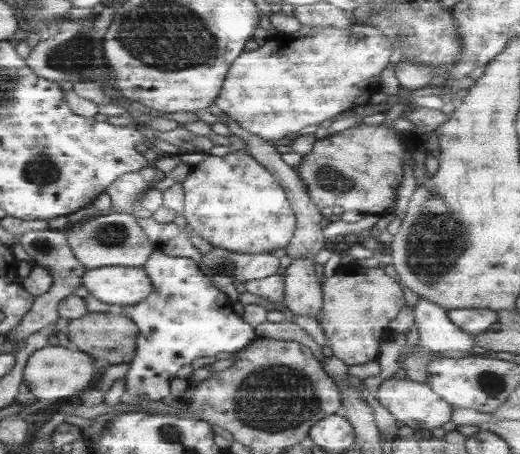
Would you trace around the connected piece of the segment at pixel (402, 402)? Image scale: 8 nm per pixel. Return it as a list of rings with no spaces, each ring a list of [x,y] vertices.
[[[393,379],[383,381],[373,396],[385,407],[397,421],[401,421],[407,427],[417,431],[418,429],[437,429],[445,425],[452,417],[452,406],[445,403],[436,392],[432,391],[427,383],[405,379]]]

